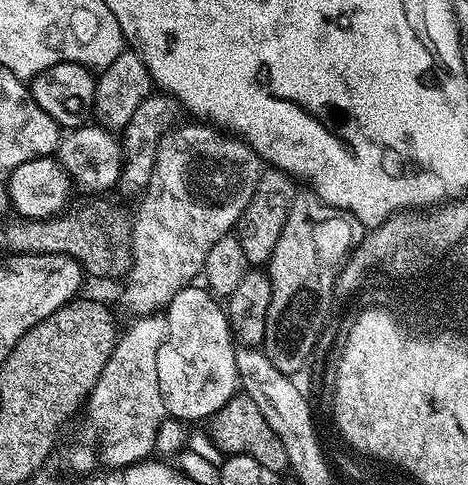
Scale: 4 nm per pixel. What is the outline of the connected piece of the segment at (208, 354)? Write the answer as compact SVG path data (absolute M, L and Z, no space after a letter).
M192 285L175 294L173 301L167 304L165 314L168 321L168 335L157 353L157 376L166 414L183 423L208 420L236 395L239 387L239 374L235 360L237 343L233 338L226 310L210 291L202 286Z

